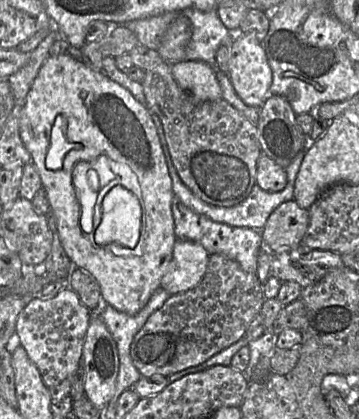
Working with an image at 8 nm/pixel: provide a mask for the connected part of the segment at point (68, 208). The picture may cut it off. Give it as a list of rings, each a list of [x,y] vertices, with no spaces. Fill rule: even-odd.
[[[57,54],[50,55],[39,69],[30,91],[27,94],[19,121],[21,140],[30,153],[31,162],[36,167],[41,178],[42,189],[44,189],[47,194],[52,214],[56,220],[57,231],[66,253],[78,268],[90,273],[98,281],[101,289],[102,301],[128,315],[139,313],[148,303],[153,293],[160,288],[161,280],[168,272],[170,263],[173,259],[173,248],[177,240],[171,208],[173,199],[175,198],[172,190],[172,180],[169,175],[157,128],[151,116],[152,114],[144,104],[138,102],[128,90],[108,78],[103,72],[96,72],[86,66],[83,62],[70,56]],[[115,178],[116,185],[120,185],[132,192],[139,200],[142,208],[141,235],[138,244],[134,248],[118,245],[102,246],[93,239],[93,232],[96,229],[94,227],[94,215],[98,194],[101,189],[103,189],[111,180],[115,180]]]

